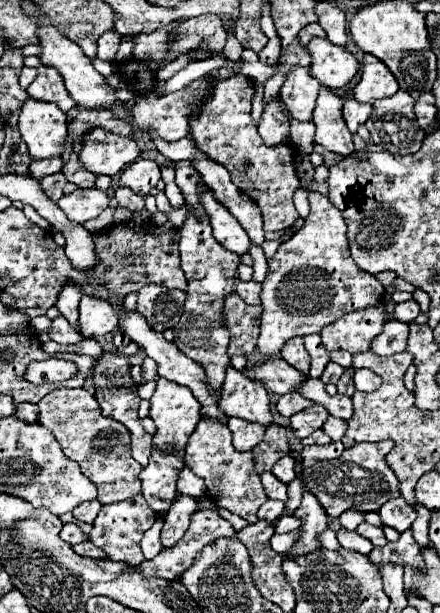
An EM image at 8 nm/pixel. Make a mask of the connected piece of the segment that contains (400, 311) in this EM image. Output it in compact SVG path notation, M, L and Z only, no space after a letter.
M405 301L405 303L399 303L395 305L395 319L397 321L403 321L403 323L411 323L417 315L419 315L419 303L417 301Z

